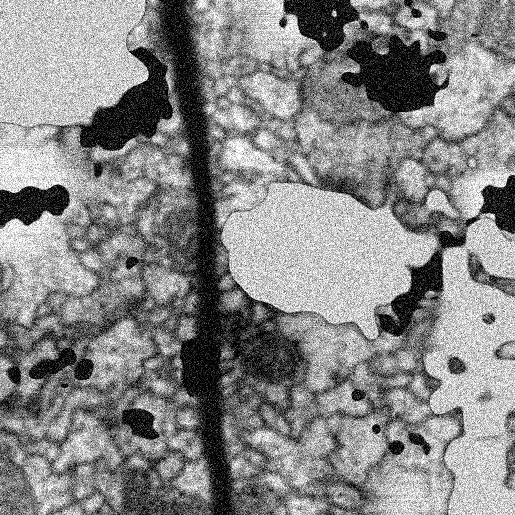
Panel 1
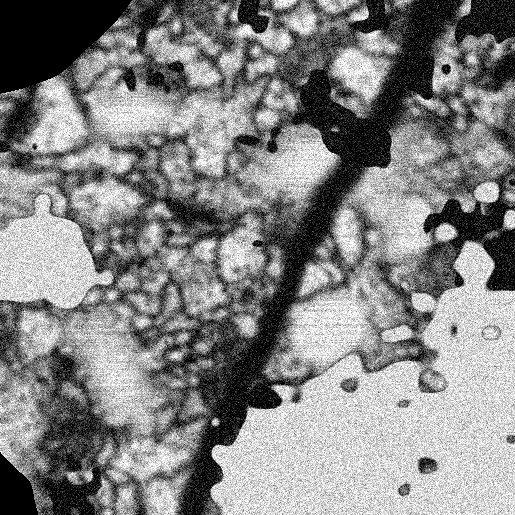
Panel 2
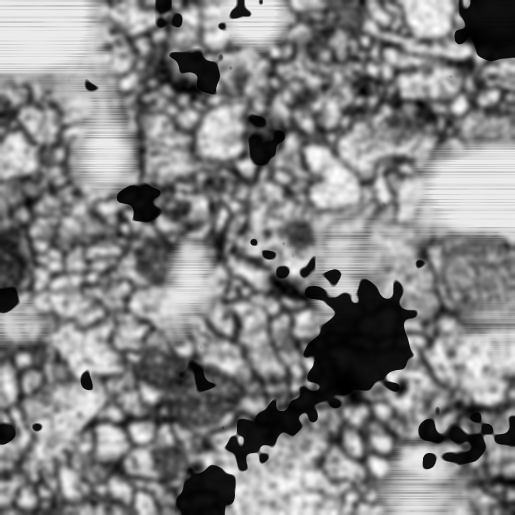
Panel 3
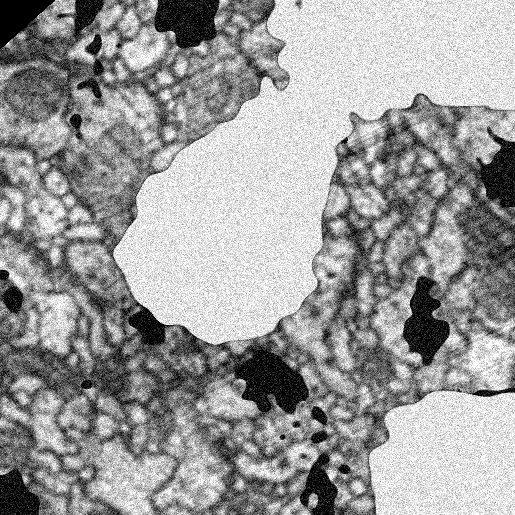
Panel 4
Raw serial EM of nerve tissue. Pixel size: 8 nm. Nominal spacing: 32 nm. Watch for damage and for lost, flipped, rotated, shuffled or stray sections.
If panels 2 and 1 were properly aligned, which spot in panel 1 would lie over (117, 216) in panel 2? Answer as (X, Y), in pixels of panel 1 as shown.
(132, 354)

